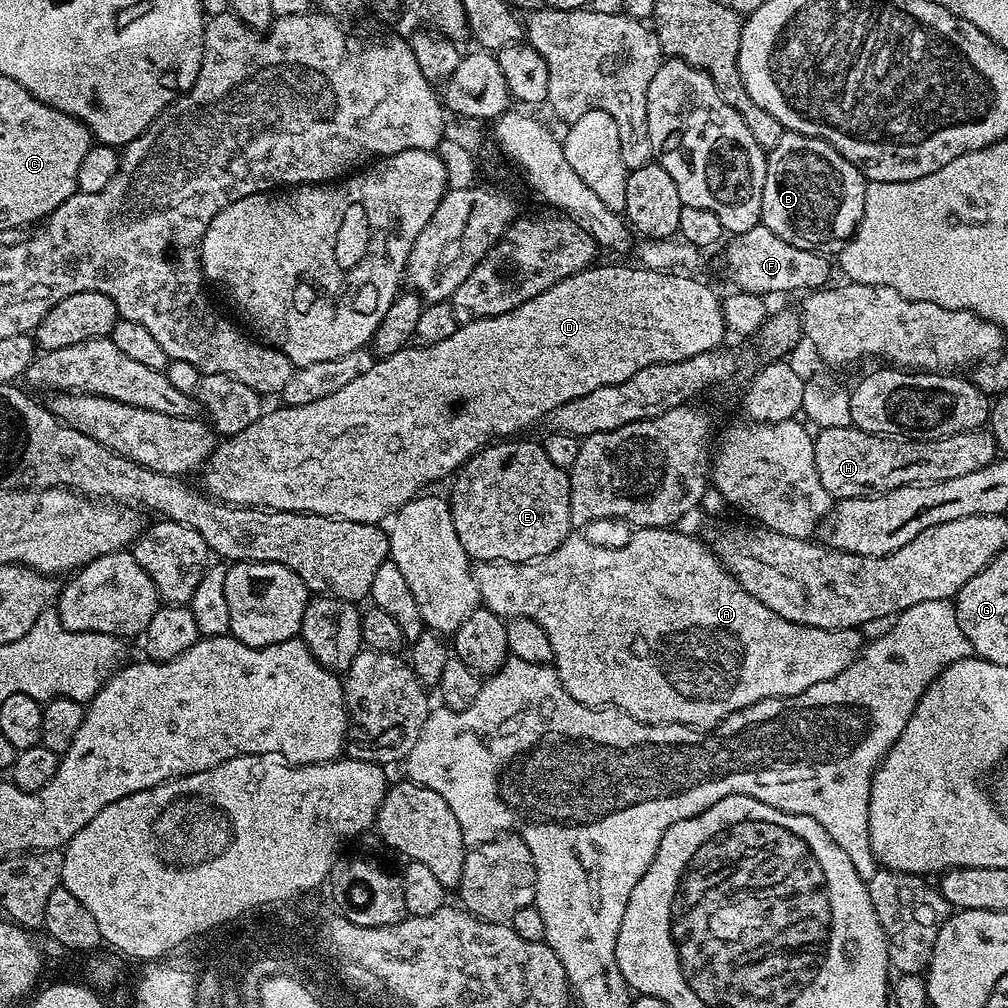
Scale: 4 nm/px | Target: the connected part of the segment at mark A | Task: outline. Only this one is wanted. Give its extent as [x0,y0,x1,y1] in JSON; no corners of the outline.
[474,527,866,730]

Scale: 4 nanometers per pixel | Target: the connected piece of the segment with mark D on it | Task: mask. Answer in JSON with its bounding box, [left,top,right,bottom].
[203,264,726,524]

